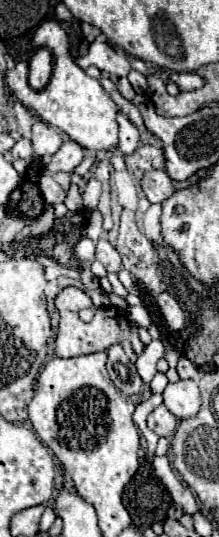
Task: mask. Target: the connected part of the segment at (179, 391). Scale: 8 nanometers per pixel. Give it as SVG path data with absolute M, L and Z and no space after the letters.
M178 381L168 383L164 389L164 405L178 419L194 417L200 409L200 391L194 381Z

